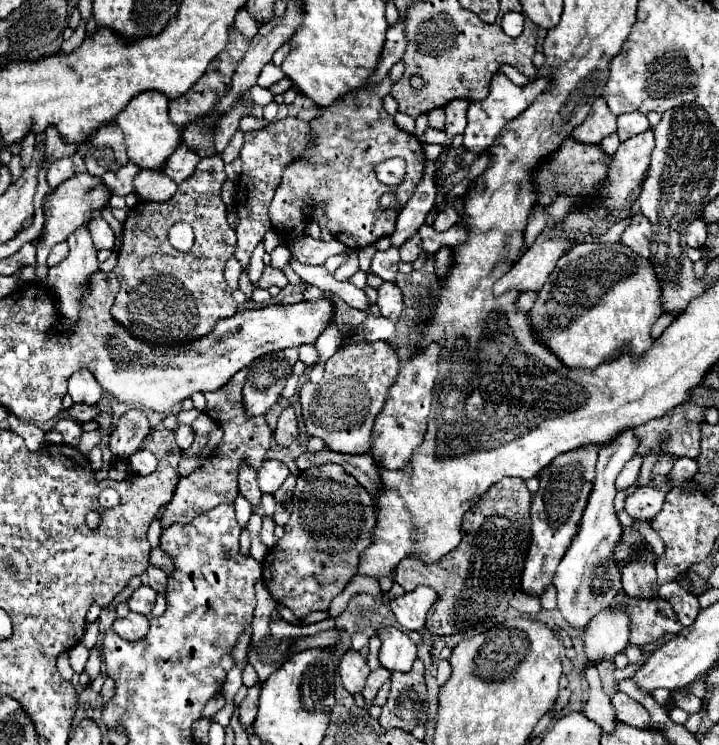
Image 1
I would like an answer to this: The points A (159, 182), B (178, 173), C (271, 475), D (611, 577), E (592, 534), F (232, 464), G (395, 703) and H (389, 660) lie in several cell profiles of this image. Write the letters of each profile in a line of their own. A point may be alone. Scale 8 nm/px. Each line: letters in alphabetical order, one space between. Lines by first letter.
A
B
C
D E
F
G
H

